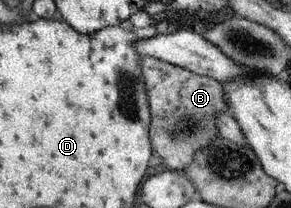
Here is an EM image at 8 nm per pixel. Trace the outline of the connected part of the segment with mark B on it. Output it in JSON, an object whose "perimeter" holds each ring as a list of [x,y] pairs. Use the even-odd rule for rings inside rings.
{"perimeter":[[[152,56],[141,57],[141,72],[150,99],[152,149],[170,170],[184,171],[196,152],[204,151],[220,136],[215,117],[228,111],[223,85]]]}

